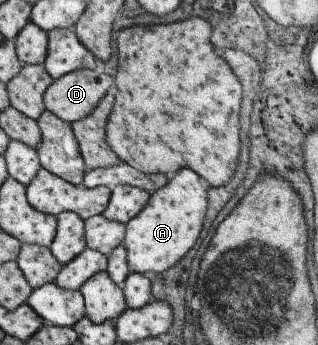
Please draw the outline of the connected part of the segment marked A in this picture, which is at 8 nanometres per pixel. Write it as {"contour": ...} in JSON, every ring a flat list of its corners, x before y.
{"contour":[[180,169,168,183,149,196,147,206,125,224,123,244,131,271,162,273,178,263,200,239,206,219,207,190,192,169]]}

